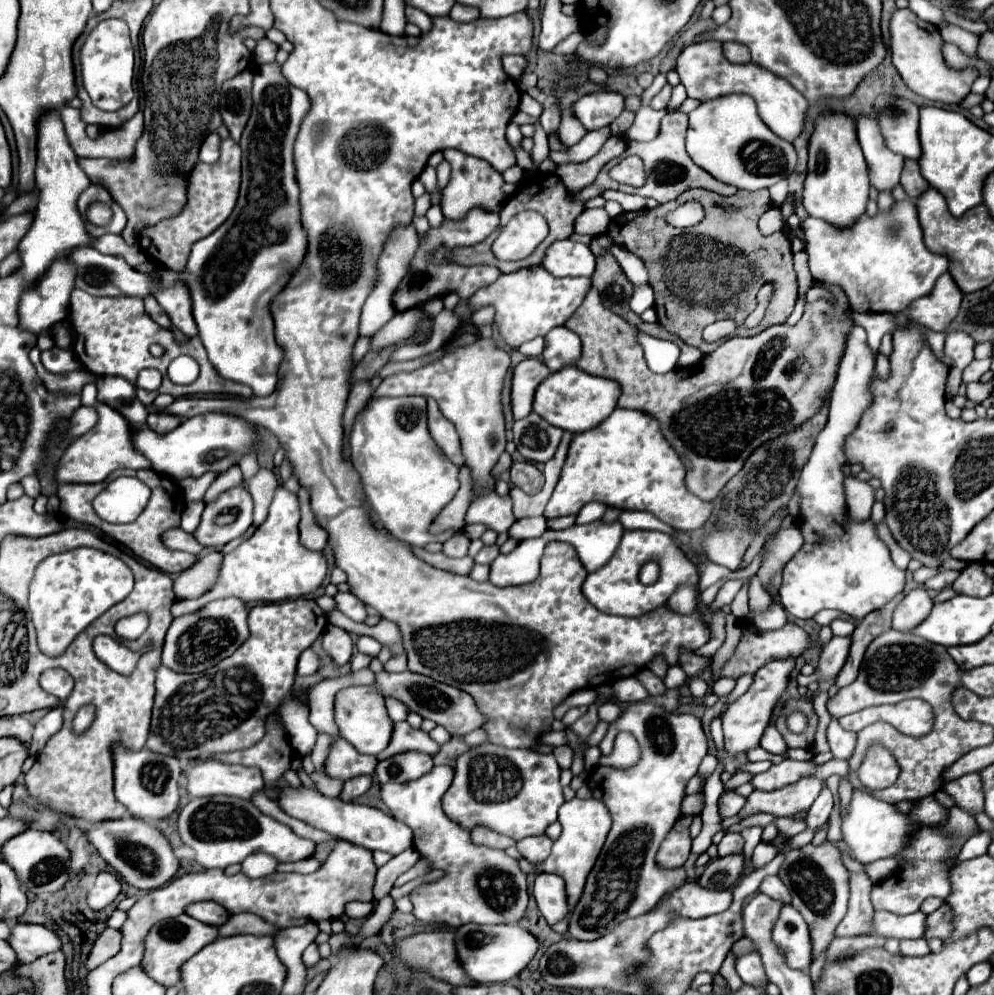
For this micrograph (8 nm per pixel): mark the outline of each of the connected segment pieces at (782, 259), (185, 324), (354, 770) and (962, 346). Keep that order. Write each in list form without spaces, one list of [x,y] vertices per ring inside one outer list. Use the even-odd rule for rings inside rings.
[[[768,189],[762,191],[738,191],[732,197],[722,197],[712,191],[700,191],[698,199],[704,199],[704,221],[692,229],[668,227],[664,215],[678,207],[678,201],[670,201],[656,209],[644,209],[638,213],[618,215],[608,235],[614,243],[640,255],[650,273],[650,287],[654,289],[658,309],[658,323],[678,335],[686,345],[698,347],[702,353],[712,353],[714,343],[702,339],[702,329],[720,319],[732,319],[742,325],[742,321],[756,309],[756,293],[764,283],[774,281],[776,293],[766,309],[766,317],[754,329],[738,327],[736,335],[752,337],[772,325],[782,325],[794,309],[798,283],[792,269],[792,249],[784,231],[762,237],[756,227],[760,215],[768,209],[770,197]],[[726,207],[738,207],[736,211],[726,211]],[[760,267],[762,275],[754,275],[750,269]]]
[[[170,287],[168,291],[160,291],[160,295],[153,296],[164,307],[164,311],[170,315],[172,325],[180,333],[184,333],[186,337],[196,335],[196,323],[192,319],[192,303],[188,301],[188,289]]]
[[[336,739],[330,745],[330,751],[324,763],[324,773],[332,779],[348,781],[352,777],[372,775],[376,769],[376,763],[378,759],[374,755],[362,755],[346,739]]]
[[[950,331],[946,333],[946,355],[952,357],[958,369],[964,369],[974,359],[974,345],[976,341],[964,331]]]

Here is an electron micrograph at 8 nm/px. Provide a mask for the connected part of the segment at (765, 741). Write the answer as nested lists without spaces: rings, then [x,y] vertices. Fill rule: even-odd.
[[[772,723],[764,731],[764,735],[760,739],[760,747],[766,749],[766,751],[770,751],[770,753],[784,753],[786,751],[784,739],[782,739],[782,735],[778,733],[778,729]]]

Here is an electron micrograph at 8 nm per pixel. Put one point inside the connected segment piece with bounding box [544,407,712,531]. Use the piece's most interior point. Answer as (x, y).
(625, 462)

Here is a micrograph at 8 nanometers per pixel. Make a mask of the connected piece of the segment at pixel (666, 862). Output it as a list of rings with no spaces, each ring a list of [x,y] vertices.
[[[680,817],[676,821],[676,825],[672,827],[672,831],[668,833],[668,837],[662,841],[658,853],[656,853],[656,863],[662,869],[676,869],[682,867],[690,855],[690,829],[692,817]]]

